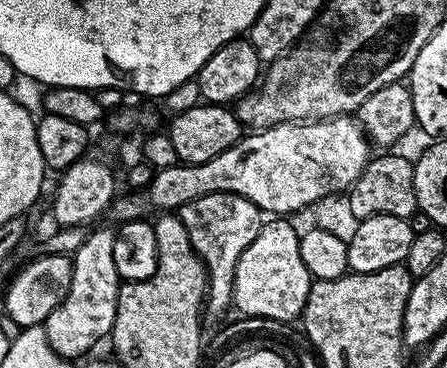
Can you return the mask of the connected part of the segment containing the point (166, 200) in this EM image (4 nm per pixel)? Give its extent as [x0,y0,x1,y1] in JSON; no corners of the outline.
[111,117,371,225]

